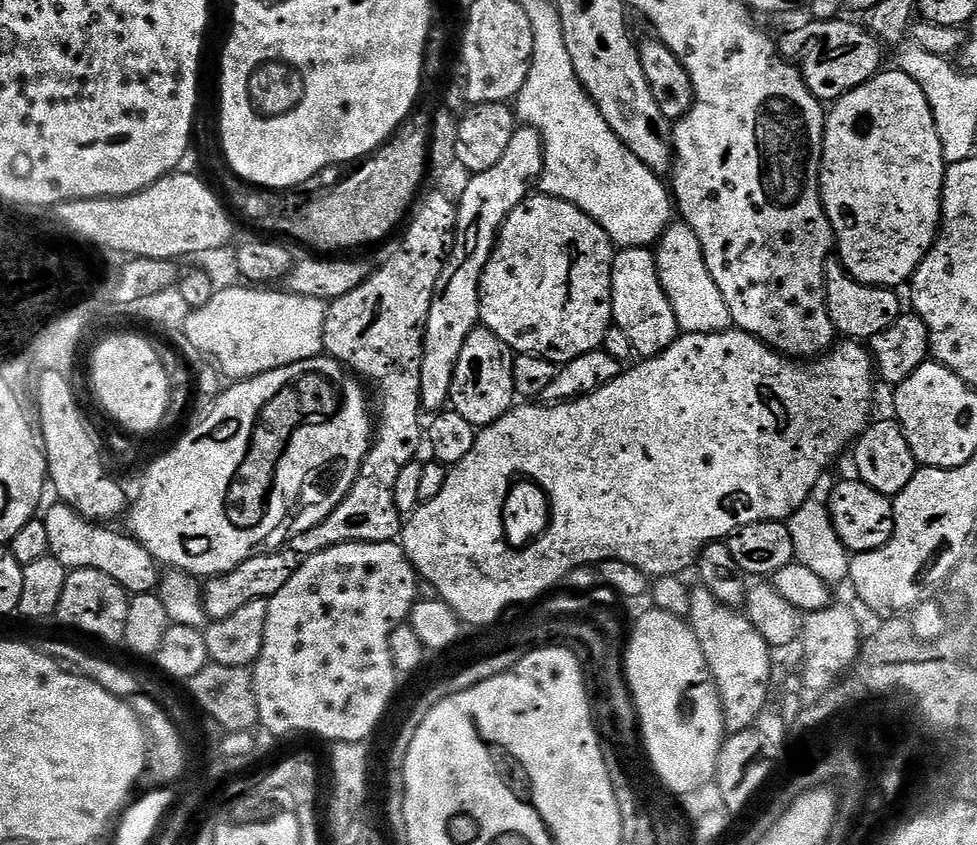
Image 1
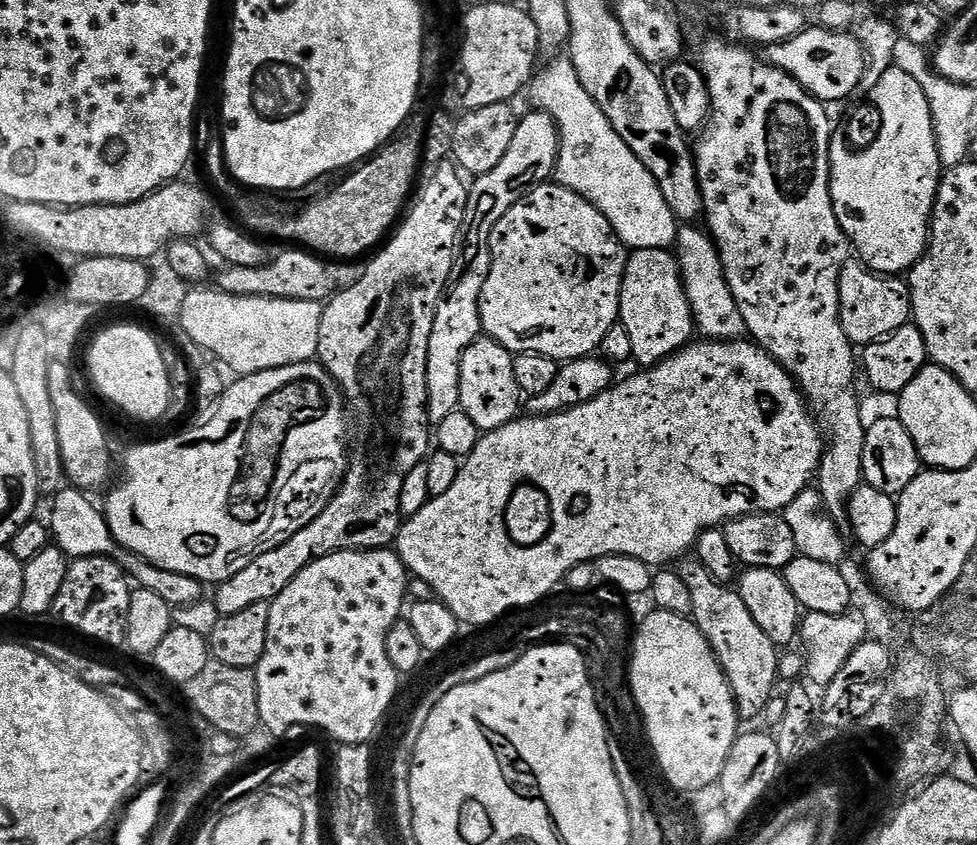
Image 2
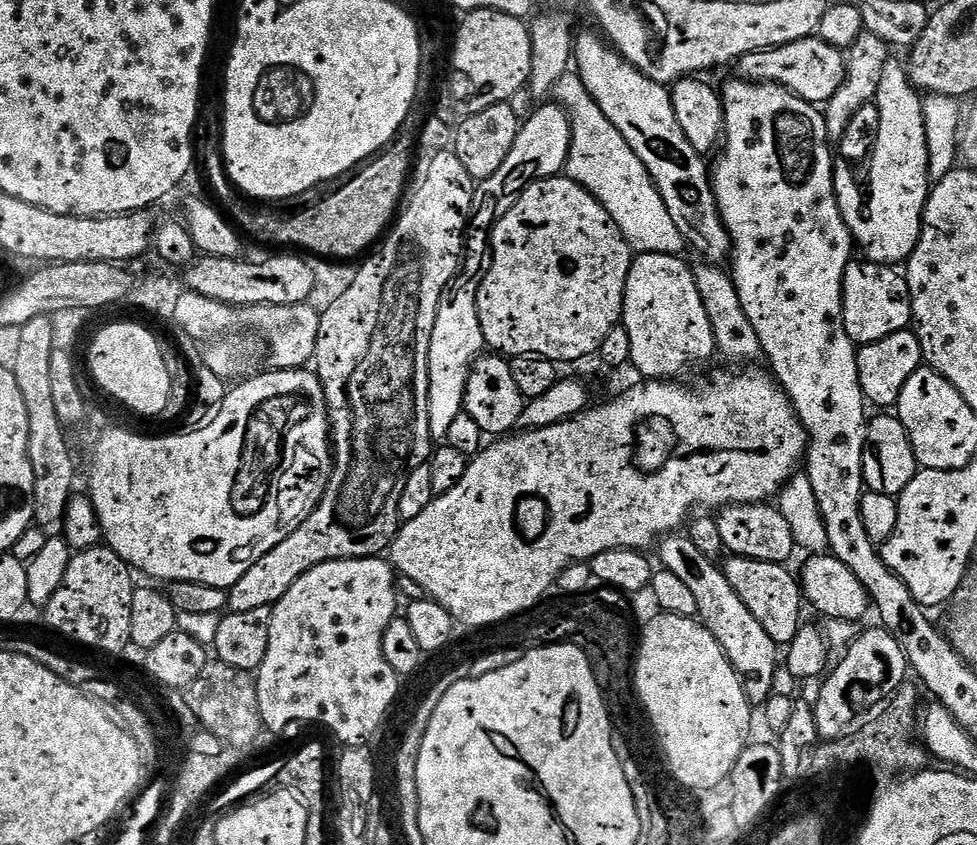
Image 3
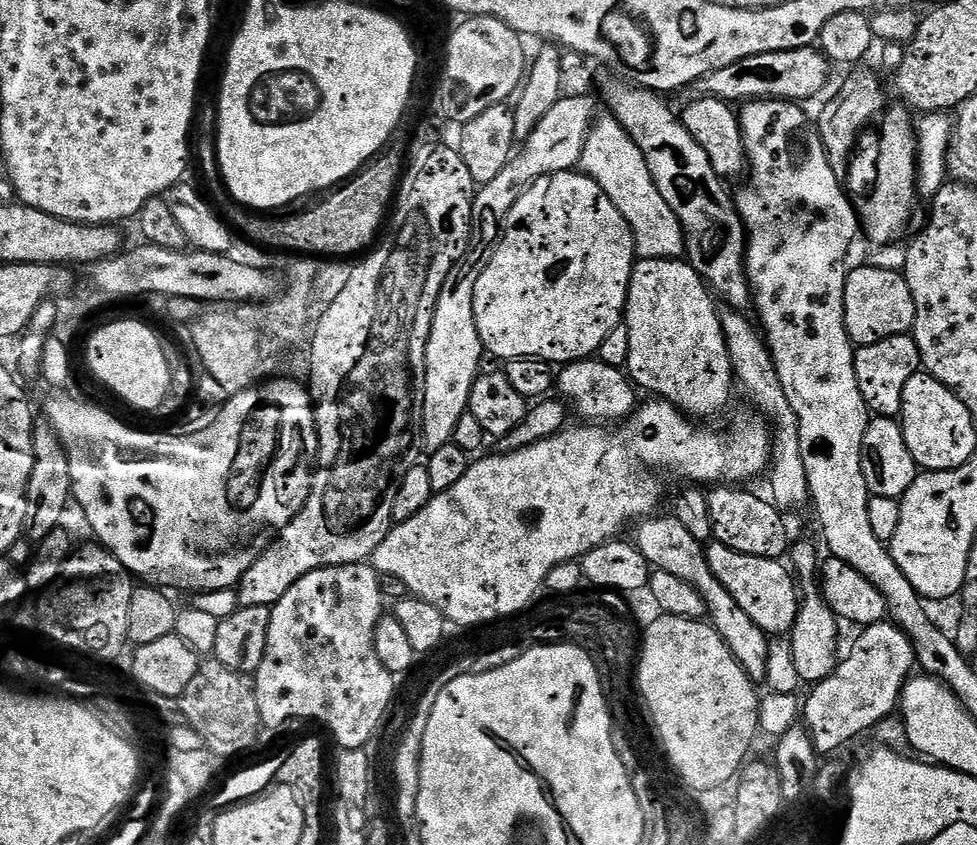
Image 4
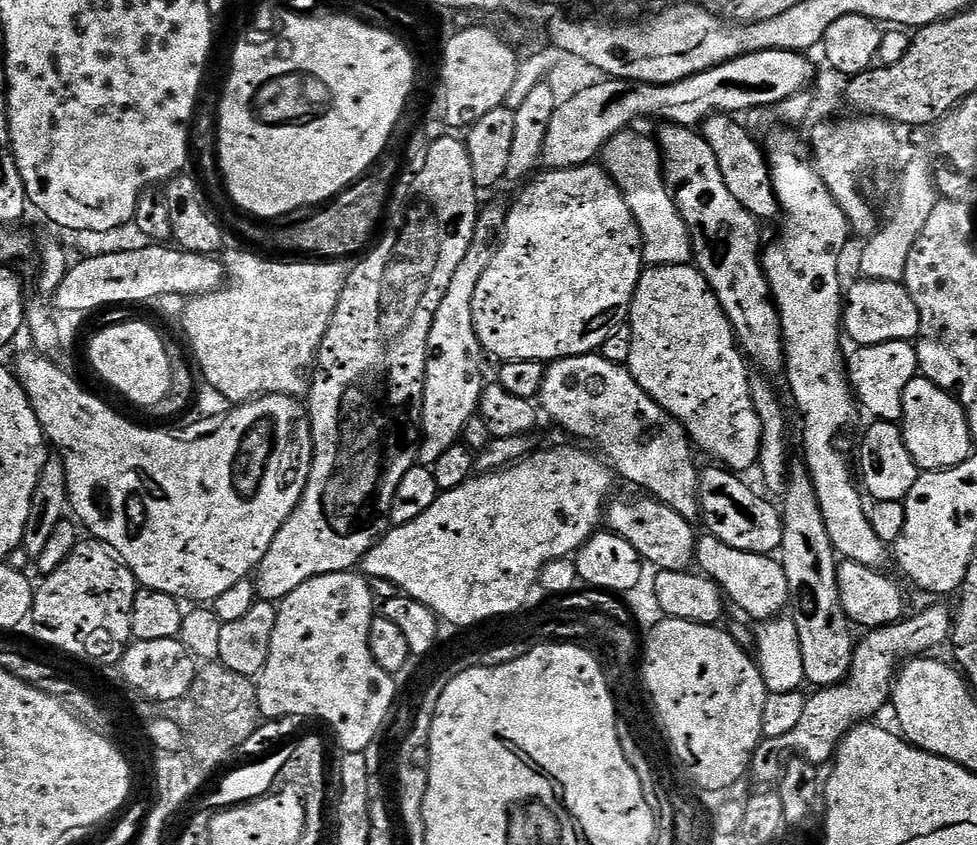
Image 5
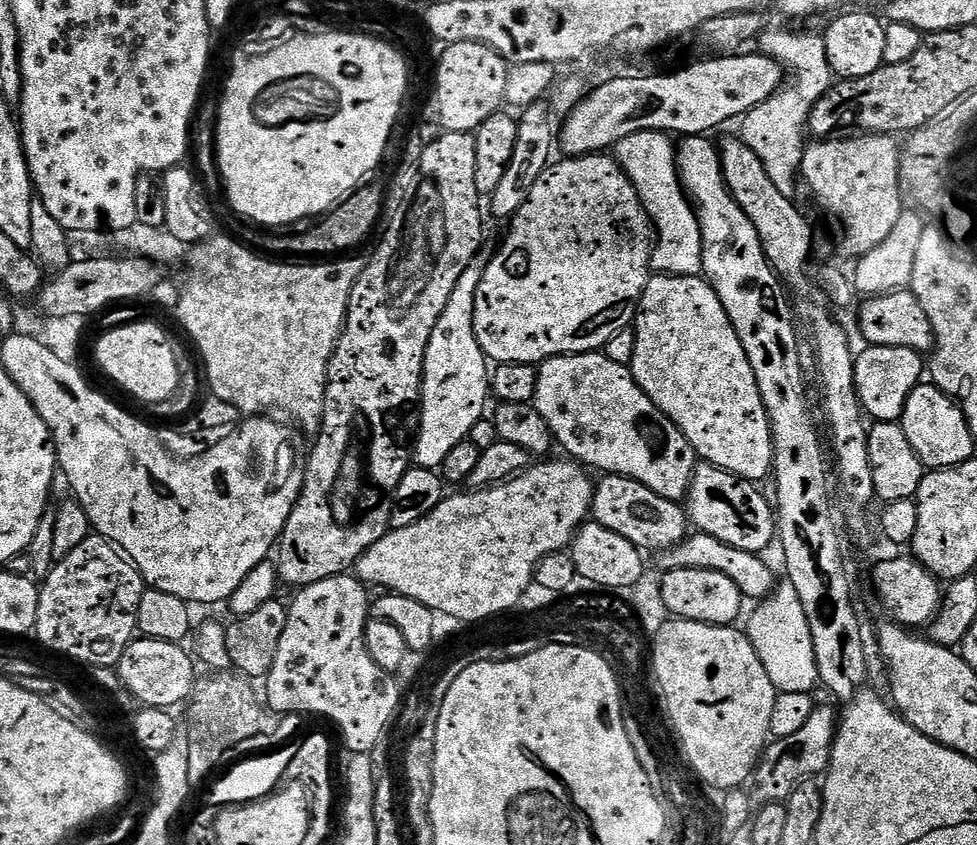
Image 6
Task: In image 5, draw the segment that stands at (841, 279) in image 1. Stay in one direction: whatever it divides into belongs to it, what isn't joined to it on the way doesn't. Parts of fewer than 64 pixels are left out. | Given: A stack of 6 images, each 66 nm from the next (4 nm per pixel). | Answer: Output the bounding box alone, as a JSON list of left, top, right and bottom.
[843,279,920,346]

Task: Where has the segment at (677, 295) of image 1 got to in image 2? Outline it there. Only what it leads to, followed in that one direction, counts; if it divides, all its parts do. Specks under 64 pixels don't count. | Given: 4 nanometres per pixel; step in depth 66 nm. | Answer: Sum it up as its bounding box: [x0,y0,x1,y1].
[674,226,748,342]

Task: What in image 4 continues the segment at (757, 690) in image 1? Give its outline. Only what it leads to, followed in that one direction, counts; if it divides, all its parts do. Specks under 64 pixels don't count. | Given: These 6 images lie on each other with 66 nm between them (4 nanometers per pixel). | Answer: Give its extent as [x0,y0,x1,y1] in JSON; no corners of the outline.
[634,515,770,682]

